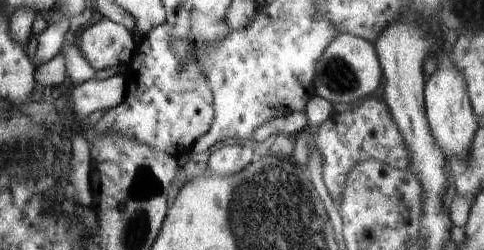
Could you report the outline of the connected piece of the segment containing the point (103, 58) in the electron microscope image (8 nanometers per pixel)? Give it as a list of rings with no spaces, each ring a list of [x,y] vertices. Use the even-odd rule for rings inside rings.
[[[105,17],[88,26],[78,39],[77,45],[86,62],[95,71],[130,62],[136,46],[131,32]]]

